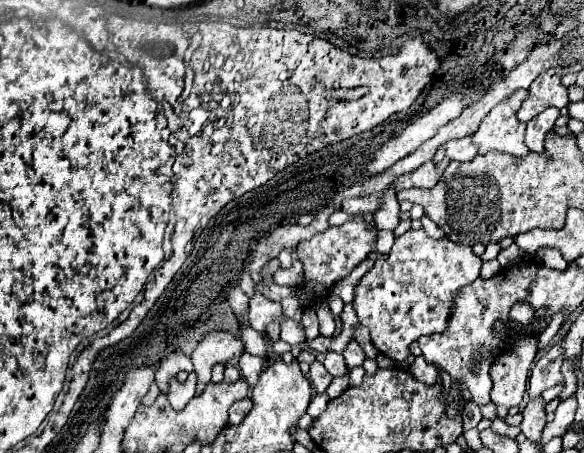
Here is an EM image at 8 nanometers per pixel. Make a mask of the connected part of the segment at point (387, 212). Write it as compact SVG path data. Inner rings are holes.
M392 187L382 193L374 193L370 197L346 199L342 209L348 215L376 214L375 221L378 230L394 231L396 225L400 223L400 207L398 207L398 199L396 199L396 193Z

